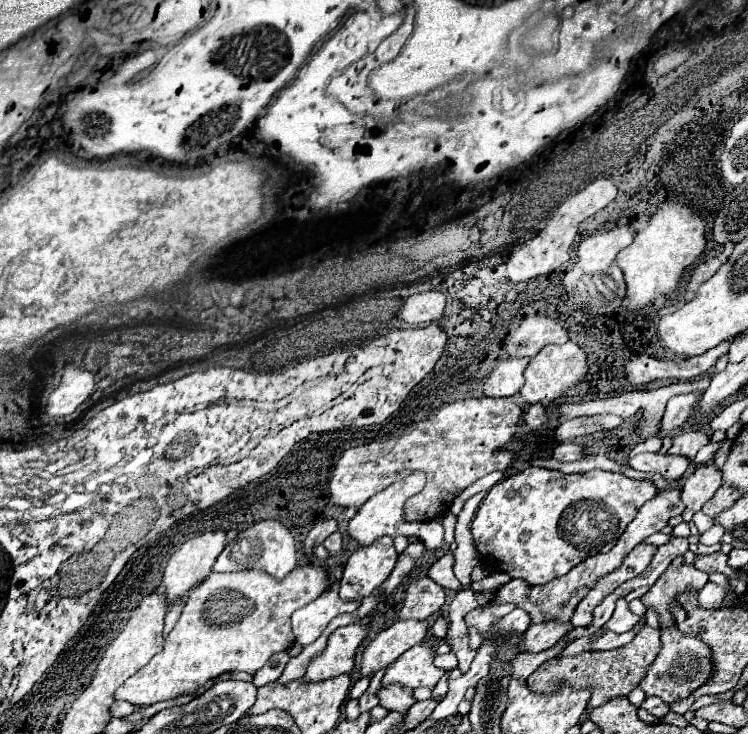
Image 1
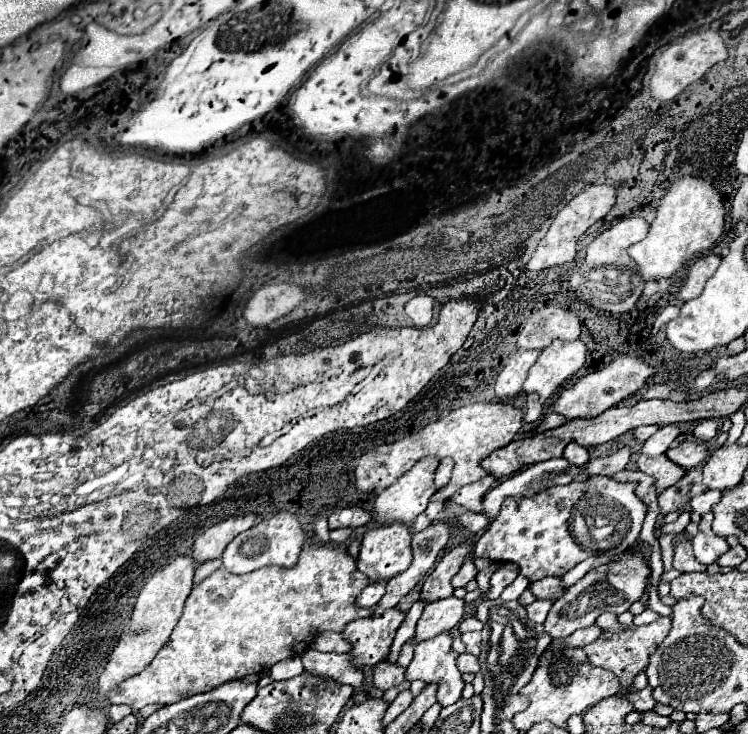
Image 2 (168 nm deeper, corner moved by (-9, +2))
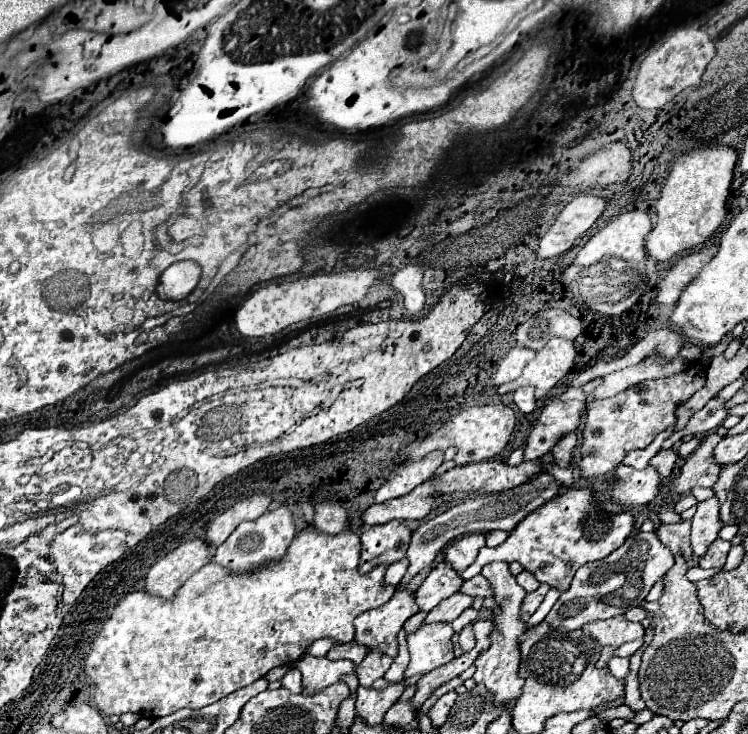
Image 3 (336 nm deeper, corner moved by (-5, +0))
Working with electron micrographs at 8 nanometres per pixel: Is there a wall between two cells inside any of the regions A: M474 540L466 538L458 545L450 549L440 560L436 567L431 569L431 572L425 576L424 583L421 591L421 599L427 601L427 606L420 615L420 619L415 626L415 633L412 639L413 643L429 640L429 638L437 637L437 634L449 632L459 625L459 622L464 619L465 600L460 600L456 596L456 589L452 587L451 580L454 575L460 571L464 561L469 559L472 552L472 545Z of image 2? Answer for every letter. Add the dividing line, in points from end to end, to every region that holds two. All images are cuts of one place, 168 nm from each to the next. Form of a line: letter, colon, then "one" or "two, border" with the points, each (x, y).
A: two, border (455, 594), (453, 593), (448, 597), (427, 603)

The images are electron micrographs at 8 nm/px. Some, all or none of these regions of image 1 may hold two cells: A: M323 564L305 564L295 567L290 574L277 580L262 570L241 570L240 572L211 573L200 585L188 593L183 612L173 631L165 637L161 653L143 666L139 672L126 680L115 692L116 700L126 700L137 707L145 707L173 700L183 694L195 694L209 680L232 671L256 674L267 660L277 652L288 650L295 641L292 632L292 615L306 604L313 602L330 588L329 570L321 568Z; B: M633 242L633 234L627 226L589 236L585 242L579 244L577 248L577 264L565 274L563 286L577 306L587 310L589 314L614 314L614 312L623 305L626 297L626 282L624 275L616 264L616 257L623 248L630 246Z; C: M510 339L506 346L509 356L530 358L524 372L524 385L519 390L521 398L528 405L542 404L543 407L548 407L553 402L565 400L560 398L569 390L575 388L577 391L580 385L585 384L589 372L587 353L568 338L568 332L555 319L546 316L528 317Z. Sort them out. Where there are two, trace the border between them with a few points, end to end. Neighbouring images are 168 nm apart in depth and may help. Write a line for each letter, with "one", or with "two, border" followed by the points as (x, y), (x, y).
A: one
B: one
C: two, border (569, 339), (560, 344), (548, 343), (530, 358)

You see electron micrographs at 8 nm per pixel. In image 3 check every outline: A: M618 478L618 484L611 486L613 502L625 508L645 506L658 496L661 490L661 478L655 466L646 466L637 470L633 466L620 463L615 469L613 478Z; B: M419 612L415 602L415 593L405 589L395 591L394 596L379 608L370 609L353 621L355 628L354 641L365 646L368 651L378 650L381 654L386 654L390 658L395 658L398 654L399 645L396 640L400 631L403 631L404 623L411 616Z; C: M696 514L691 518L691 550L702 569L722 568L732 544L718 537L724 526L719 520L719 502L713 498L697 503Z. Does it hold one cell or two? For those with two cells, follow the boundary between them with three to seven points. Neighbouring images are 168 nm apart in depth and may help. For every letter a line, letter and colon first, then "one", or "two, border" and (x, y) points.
A: one
B: one
C: two, border (719, 537), (707, 548), (699, 559)

